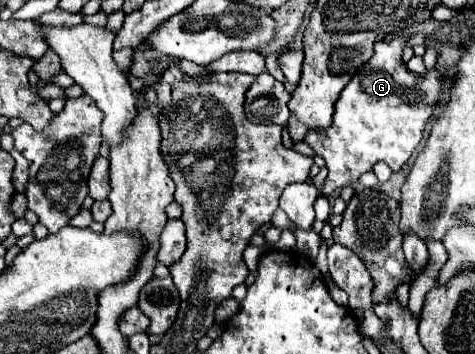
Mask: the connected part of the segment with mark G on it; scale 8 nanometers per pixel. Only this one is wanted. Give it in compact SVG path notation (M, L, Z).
M405 38L377 42L373 58L359 68L359 74L355 74L343 88L343 94L339 94L331 126L327 126L323 134L319 134L319 130L309 130L307 138L303 138L315 154L323 156L329 168L329 176L321 190L325 196L335 188L355 182L379 160L387 162L393 172L399 172L421 142L423 130L439 100L441 74L437 70L429 70L423 76L409 72L401 60L403 44Z

